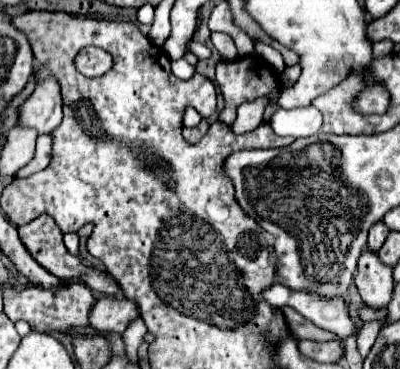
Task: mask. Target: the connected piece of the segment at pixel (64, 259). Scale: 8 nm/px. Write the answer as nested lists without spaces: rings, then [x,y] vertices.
[[[37,215],[31,223],[25,223],[25,225],[17,227],[17,229],[19,229],[19,237],[23,239],[23,245],[35,257],[35,261],[39,261],[39,263],[51,263],[51,273],[57,275],[59,279],[75,279],[75,281],[87,283],[87,287],[91,287],[95,291],[109,293],[109,295],[115,295],[119,291],[119,285],[107,273],[101,273],[97,269],[85,267],[77,257],[73,257],[65,249],[65,245],[63,245],[63,233],[61,233],[61,229],[57,227],[57,223],[49,215]]]

